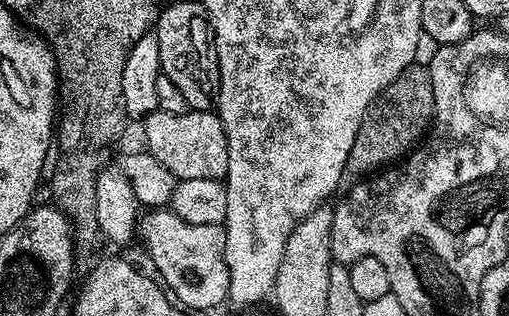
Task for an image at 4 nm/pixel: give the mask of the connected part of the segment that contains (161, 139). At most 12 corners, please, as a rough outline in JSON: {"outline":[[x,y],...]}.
{"outline":[[158,109],[146,153],[177,180],[226,179],[218,113]]}

